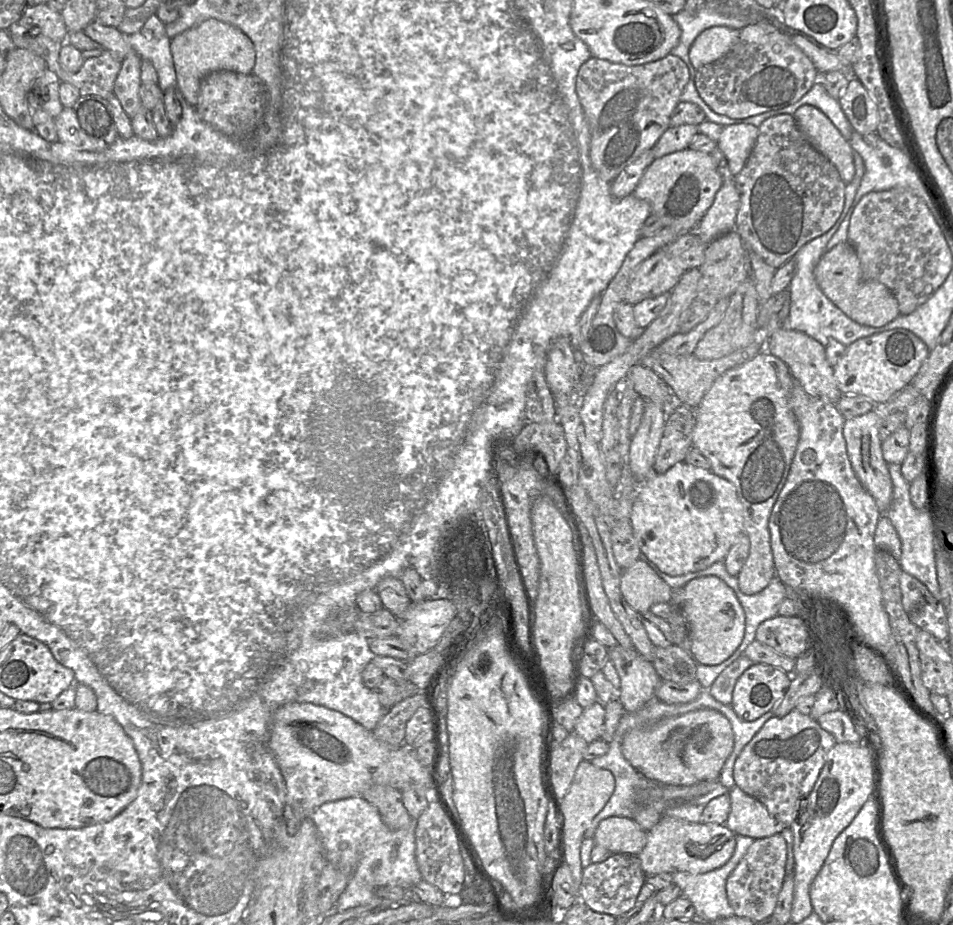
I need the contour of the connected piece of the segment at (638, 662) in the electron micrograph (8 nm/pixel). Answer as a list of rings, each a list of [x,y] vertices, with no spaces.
[[[620,644],[608,648],[608,658],[619,675],[620,688],[617,698],[626,712],[635,712],[655,698],[661,678],[651,661],[635,648],[627,649]]]

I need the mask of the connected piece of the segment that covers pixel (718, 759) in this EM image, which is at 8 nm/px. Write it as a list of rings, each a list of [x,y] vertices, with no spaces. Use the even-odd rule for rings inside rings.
[[[699,709],[628,731],[622,741],[624,758],[647,778],[664,785],[717,781],[734,747],[729,720],[713,709]]]

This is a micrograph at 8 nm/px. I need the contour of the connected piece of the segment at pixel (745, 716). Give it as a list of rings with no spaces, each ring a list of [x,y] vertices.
[[[754,663],[737,680],[731,706],[740,719],[754,721],[780,702],[791,679],[780,668]]]

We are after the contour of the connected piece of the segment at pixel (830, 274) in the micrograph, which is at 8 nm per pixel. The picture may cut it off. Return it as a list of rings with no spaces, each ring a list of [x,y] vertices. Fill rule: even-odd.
[[[848,240],[823,254],[814,269],[814,277],[824,295],[860,325],[881,327],[899,315],[898,302],[892,292],[879,282],[864,279],[856,250]]]

